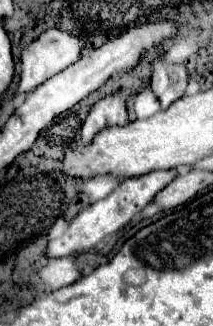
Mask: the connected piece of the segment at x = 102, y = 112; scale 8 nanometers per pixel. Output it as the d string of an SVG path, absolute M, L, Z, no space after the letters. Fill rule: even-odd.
M112 92L110 96L98 100L98 104L92 106L90 114L82 122L82 142L90 144L90 140L106 126L122 126L128 122L126 112L126 98L122 92Z

